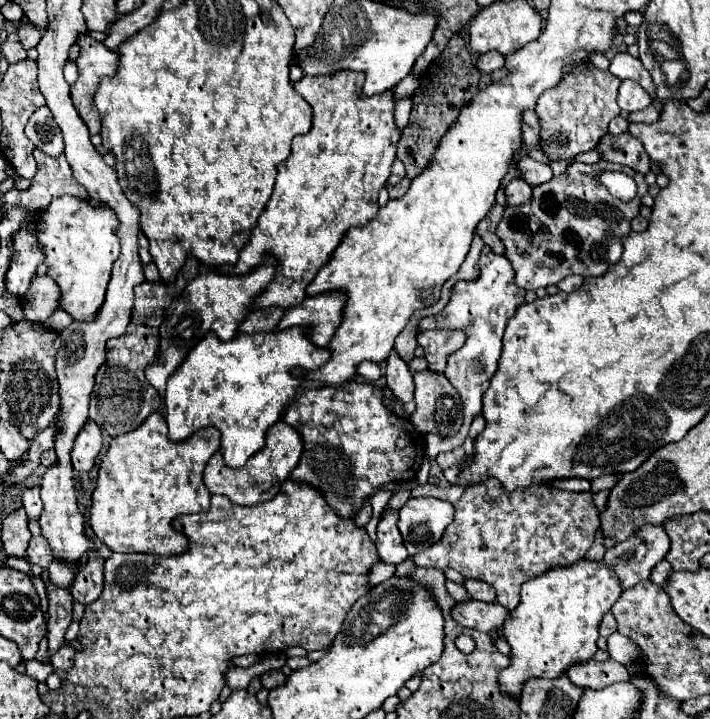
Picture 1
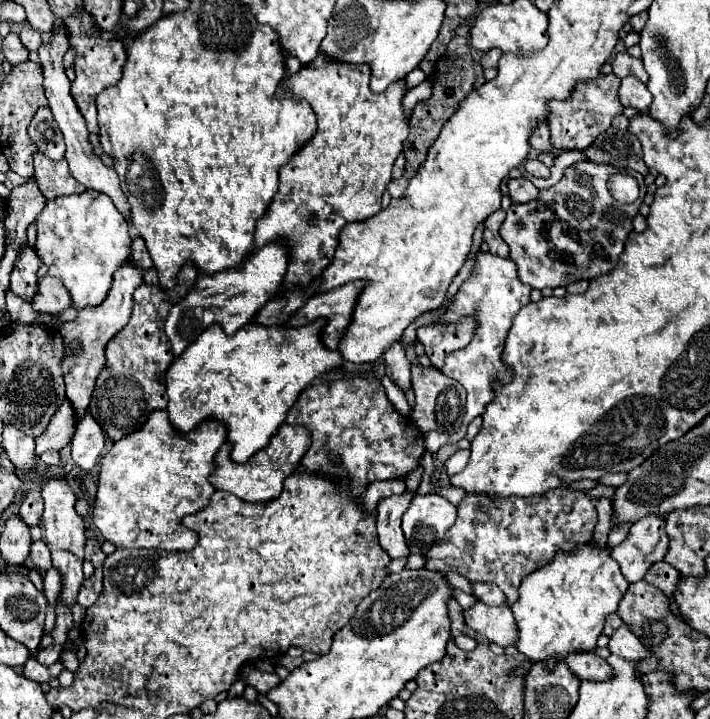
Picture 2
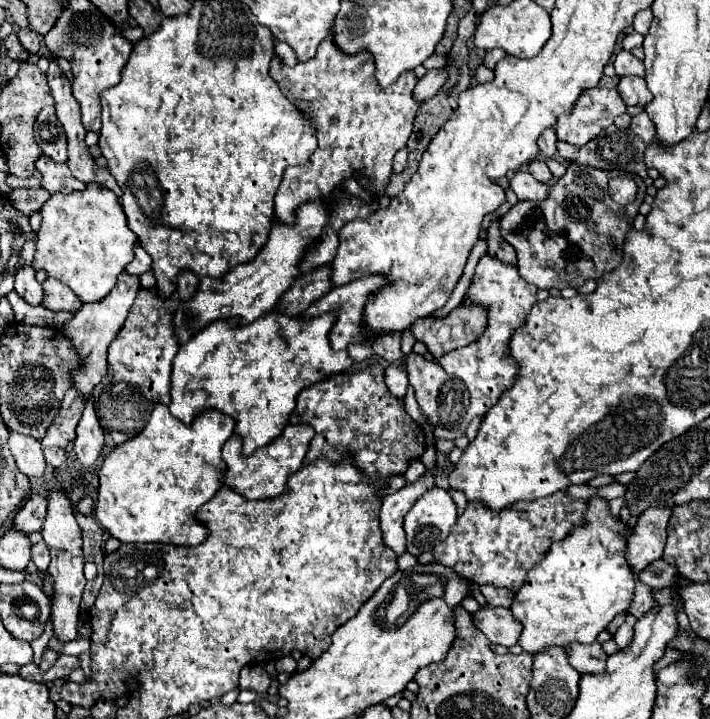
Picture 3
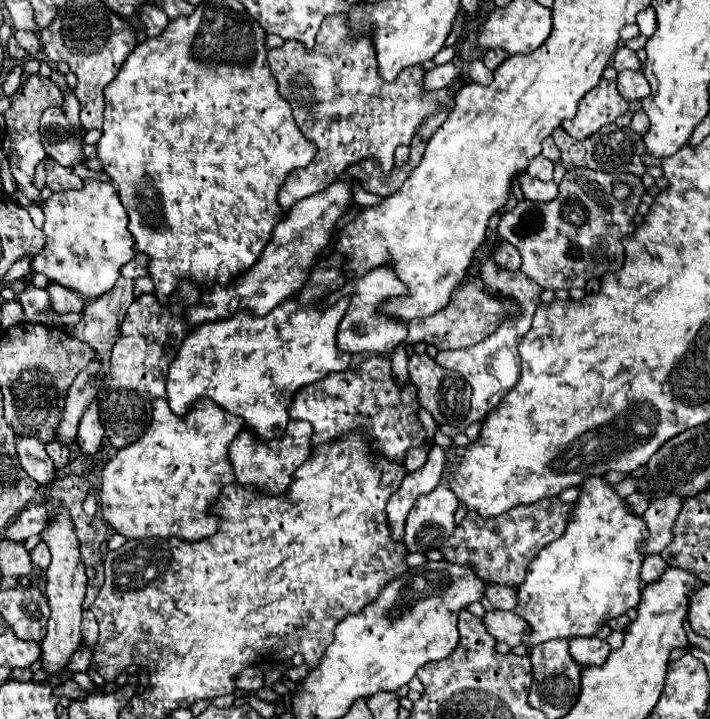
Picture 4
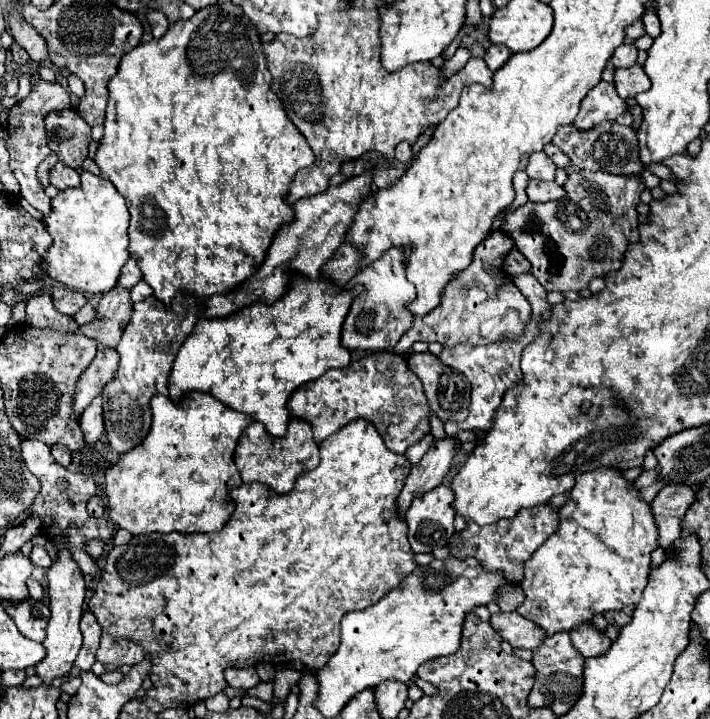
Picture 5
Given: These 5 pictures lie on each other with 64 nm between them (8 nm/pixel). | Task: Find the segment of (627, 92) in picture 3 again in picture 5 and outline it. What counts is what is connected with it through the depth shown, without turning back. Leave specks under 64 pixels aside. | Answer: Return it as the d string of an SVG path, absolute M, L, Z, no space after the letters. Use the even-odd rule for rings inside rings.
M638 64L632 68L618 68L614 76L614 84L622 98L636 98L636 94L646 92L650 88L650 80L644 68Z

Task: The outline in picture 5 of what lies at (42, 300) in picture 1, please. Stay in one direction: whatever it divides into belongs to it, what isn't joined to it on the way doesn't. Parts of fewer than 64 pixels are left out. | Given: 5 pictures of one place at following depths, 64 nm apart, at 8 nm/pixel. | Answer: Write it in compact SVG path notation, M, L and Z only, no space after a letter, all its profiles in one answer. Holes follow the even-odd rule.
M64 286L52 288L50 294L52 294L52 300L56 304L56 310L62 312L62 314L68 314L68 316L76 314L86 304L86 296L84 294L72 292L72 290L64 288Z

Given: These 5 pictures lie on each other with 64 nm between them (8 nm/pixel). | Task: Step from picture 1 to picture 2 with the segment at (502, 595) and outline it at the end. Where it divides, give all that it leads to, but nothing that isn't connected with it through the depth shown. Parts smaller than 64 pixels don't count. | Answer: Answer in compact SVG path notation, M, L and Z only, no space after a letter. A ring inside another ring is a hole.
M554 488L544 496L510 496L508 500L492 500L490 496L466 494L458 504L458 518L452 528L446 532L444 540L436 542L426 554L426 568L440 572L458 572L470 582L490 582L496 584L504 596L506 604L512 606L518 600L520 582L532 574L536 568L552 562L556 552L572 552L578 546L592 542L592 532L596 526L596 508L594 500L584 492L574 492L570 488Z

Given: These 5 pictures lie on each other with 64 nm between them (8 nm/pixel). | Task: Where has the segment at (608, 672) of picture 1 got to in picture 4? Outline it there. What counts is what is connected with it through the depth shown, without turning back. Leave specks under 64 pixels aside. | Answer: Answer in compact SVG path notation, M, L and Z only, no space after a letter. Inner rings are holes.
M572 638L570 640L570 656L578 666L602 666L608 658L610 648L606 640L600 638Z

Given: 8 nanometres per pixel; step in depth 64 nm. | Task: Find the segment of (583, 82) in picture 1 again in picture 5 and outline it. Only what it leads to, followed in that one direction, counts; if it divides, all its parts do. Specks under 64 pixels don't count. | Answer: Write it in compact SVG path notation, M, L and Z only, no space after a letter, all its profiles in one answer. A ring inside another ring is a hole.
M602 80L596 88L592 88L584 96L584 100L580 104L580 112L578 112L576 120L572 122L572 126L578 130L590 130L604 120L616 120L620 114L626 112L626 108L628 106L616 94L614 84Z

